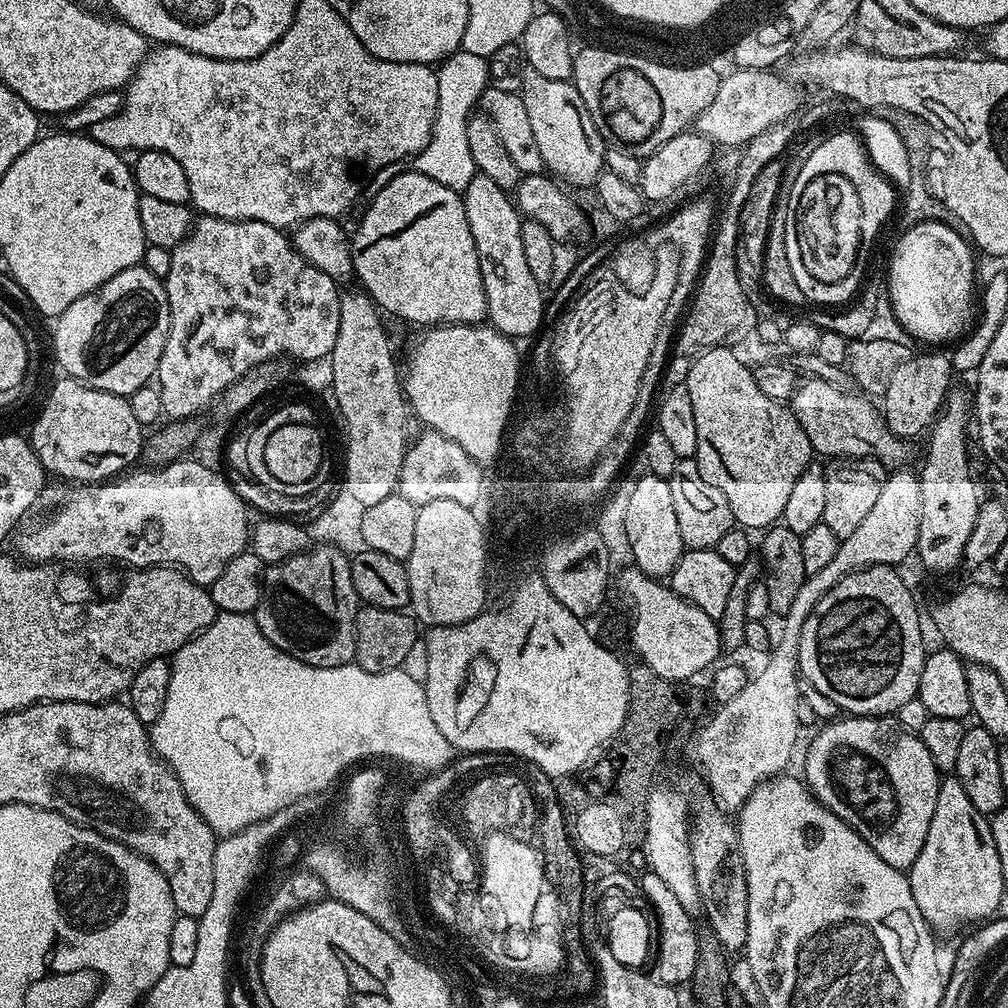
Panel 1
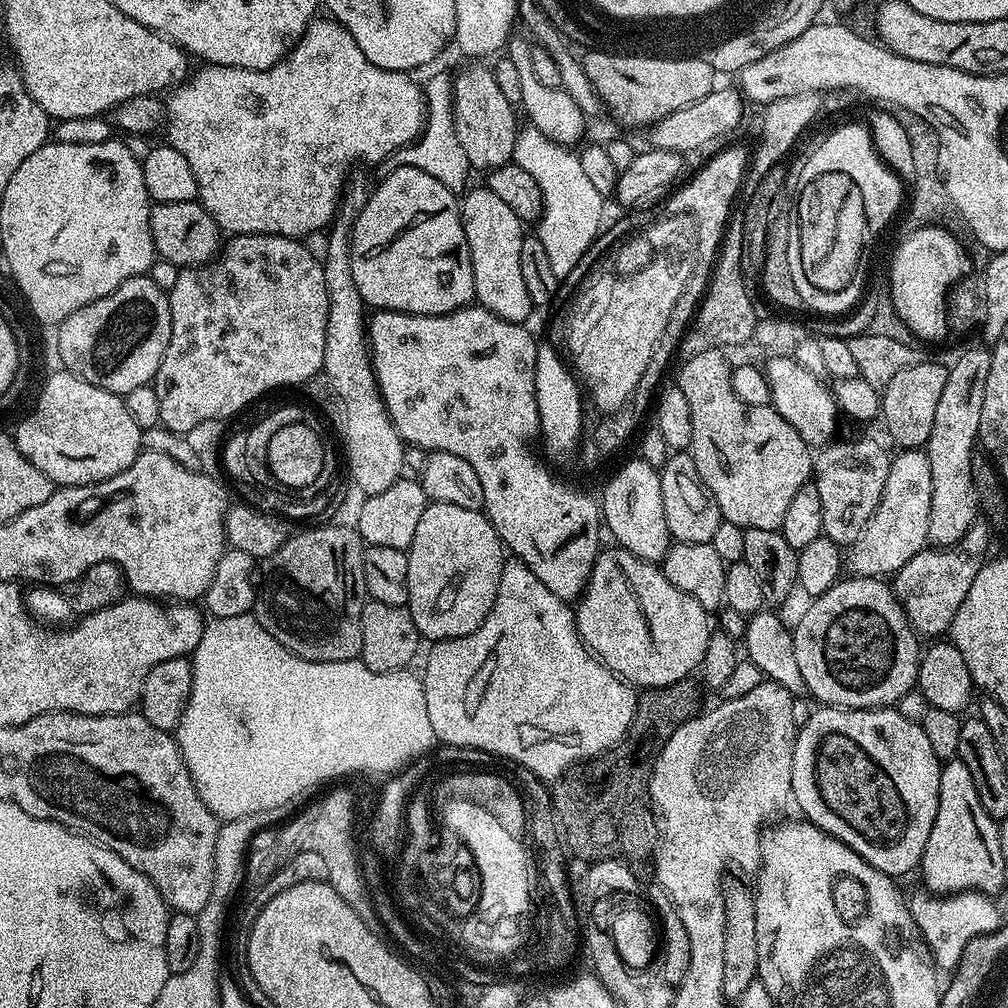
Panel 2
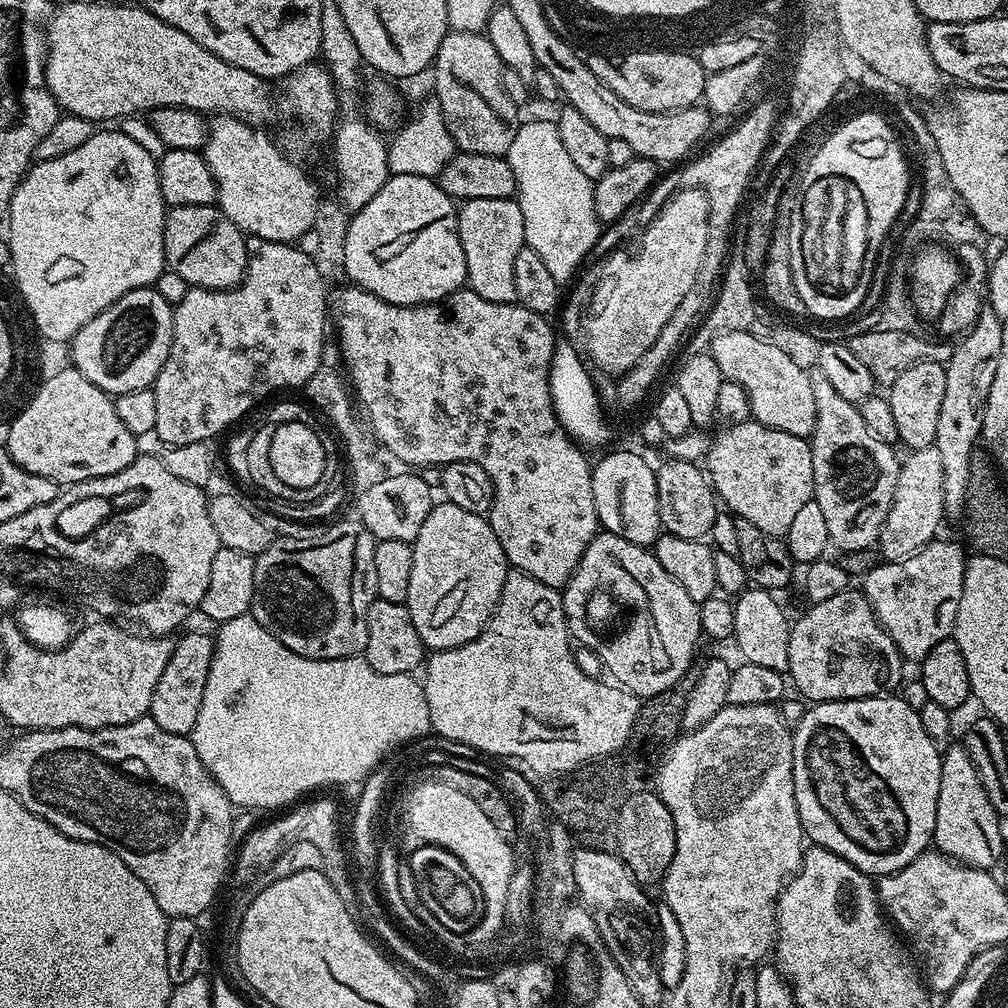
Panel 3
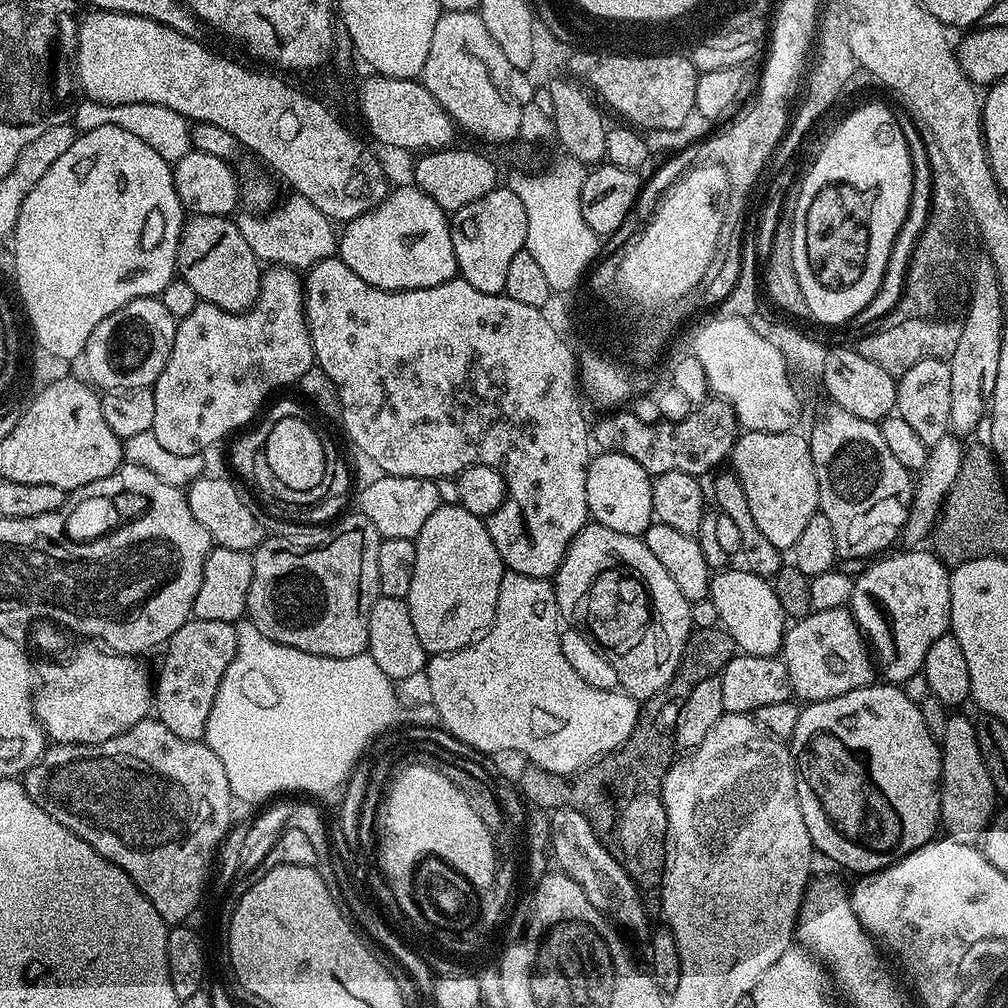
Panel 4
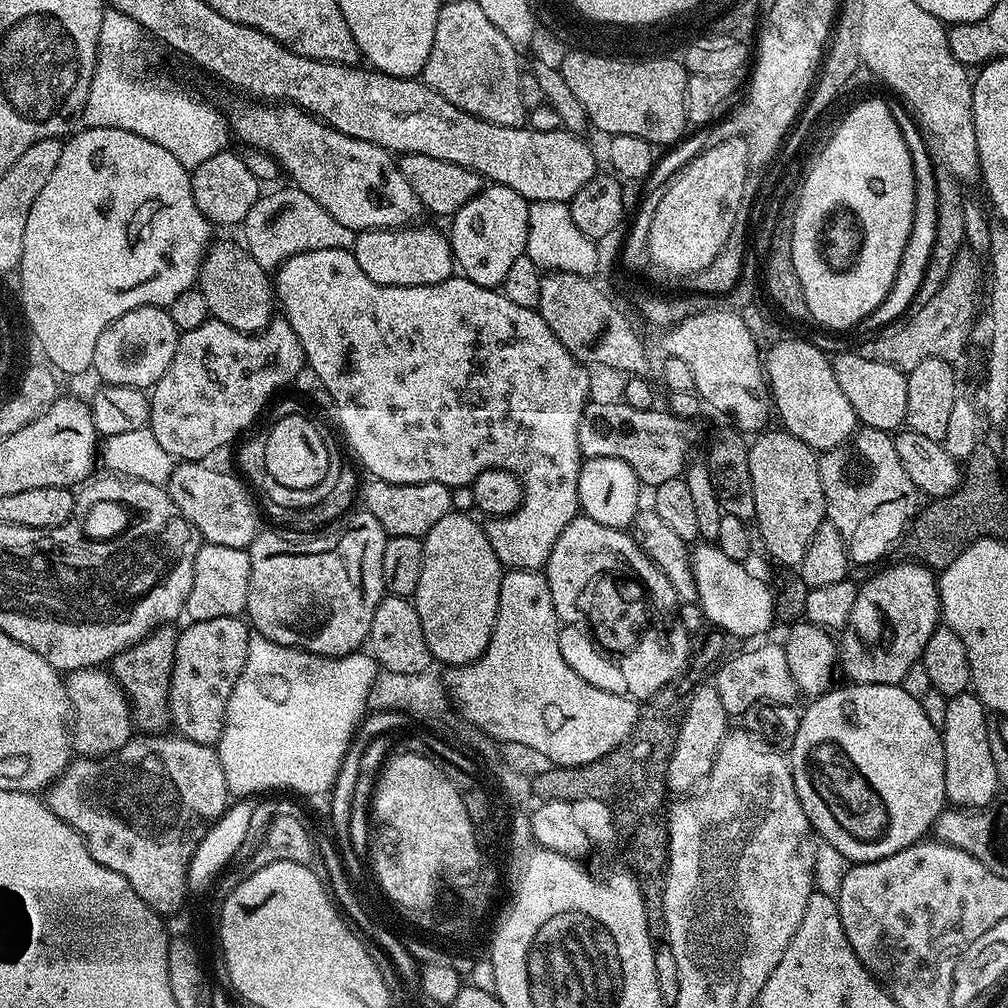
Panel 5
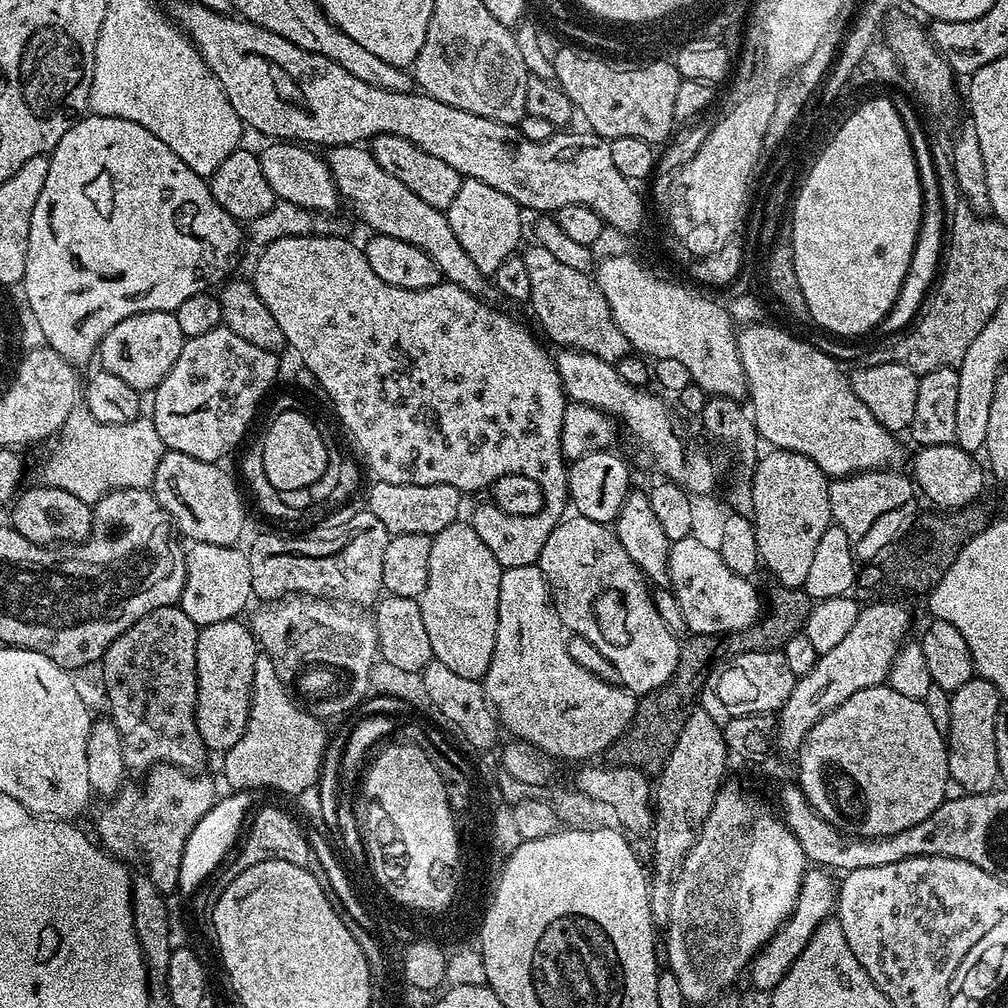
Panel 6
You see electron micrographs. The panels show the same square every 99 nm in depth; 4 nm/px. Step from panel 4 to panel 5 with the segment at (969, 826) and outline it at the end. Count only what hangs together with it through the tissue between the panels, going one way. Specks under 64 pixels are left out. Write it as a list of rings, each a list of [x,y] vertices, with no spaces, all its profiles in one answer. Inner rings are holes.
[[[971,691],[948,697],[944,738],[947,803],[961,810],[985,808],[1001,791],[998,770],[994,770],[994,754],[990,754],[990,738],[986,735],[989,713]]]

